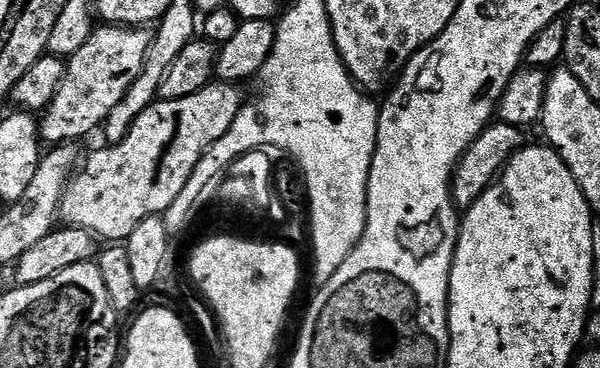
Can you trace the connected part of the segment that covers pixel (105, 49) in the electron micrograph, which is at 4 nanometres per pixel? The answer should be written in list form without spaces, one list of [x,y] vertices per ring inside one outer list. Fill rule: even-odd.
[[[107,25],[96,28],[89,43],[81,47],[66,62],[67,74],[63,86],[57,91],[53,103],[41,117],[41,137],[48,146],[79,143],[82,137],[98,130],[107,120],[109,111],[125,99],[125,91],[133,87],[137,75],[141,75],[147,52],[151,50],[152,34],[143,27]]]

